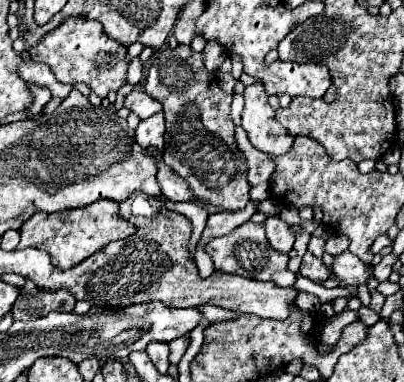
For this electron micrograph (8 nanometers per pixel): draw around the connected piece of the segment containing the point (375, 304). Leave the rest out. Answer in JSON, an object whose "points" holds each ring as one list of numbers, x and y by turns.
{"points":[[369,279,369,283,367,283,367,287,369,287,369,292,371,295,369,308,371,308,376,313,379,313,386,298,377,291,377,285,379,285,379,281,377,281,377,279]]}

